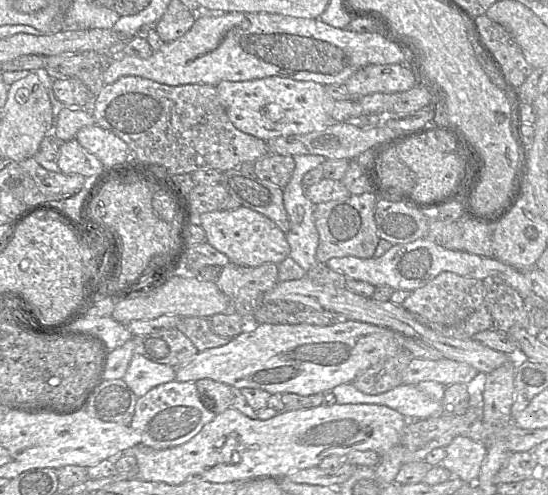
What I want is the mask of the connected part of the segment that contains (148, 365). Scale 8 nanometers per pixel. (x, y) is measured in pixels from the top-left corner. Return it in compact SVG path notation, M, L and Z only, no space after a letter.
M135 352L122 379L139 398L152 388L175 380L175 368L153 362Z

